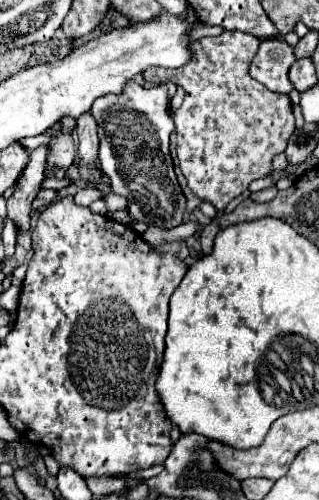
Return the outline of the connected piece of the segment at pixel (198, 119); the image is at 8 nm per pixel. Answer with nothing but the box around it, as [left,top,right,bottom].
[142,31,294,211]

